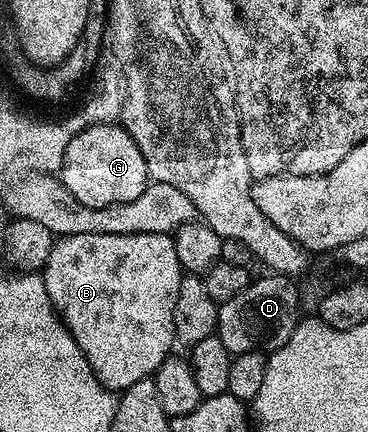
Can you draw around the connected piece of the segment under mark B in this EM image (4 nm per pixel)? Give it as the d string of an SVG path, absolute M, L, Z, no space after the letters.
M69 234L57 237L52 243L52 251L46 260L42 271L46 292L50 296L52 306L64 321L64 327L74 336L78 348L86 356L92 371L98 376L102 385L110 391L122 392L130 388L130 384L138 384L138 380L152 378L157 368L173 353L172 346L176 342L174 332L174 300L178 300L178 284L182 277L178 252L172 234L79 234L70 236Z

